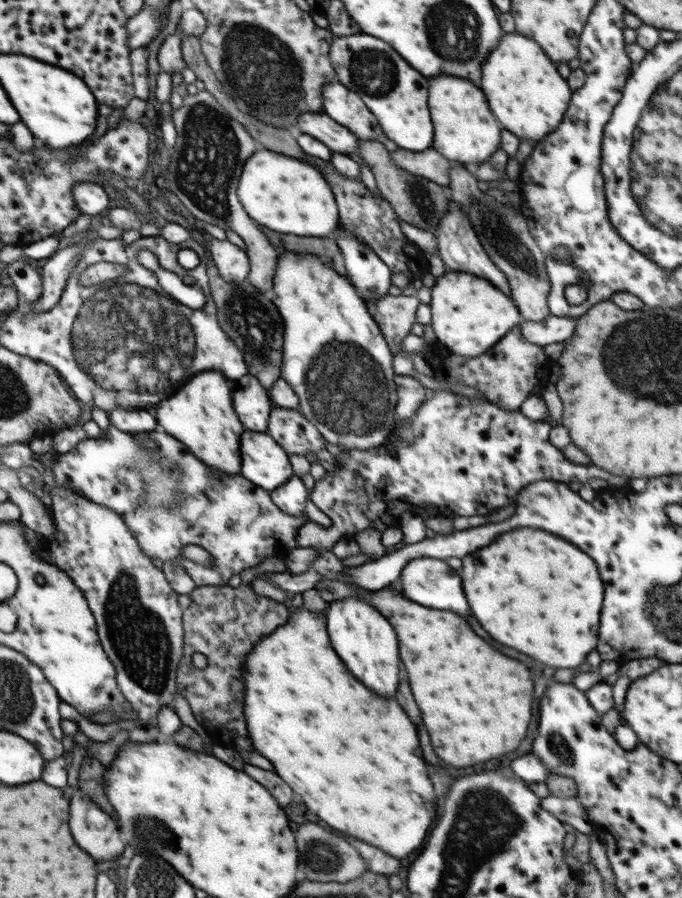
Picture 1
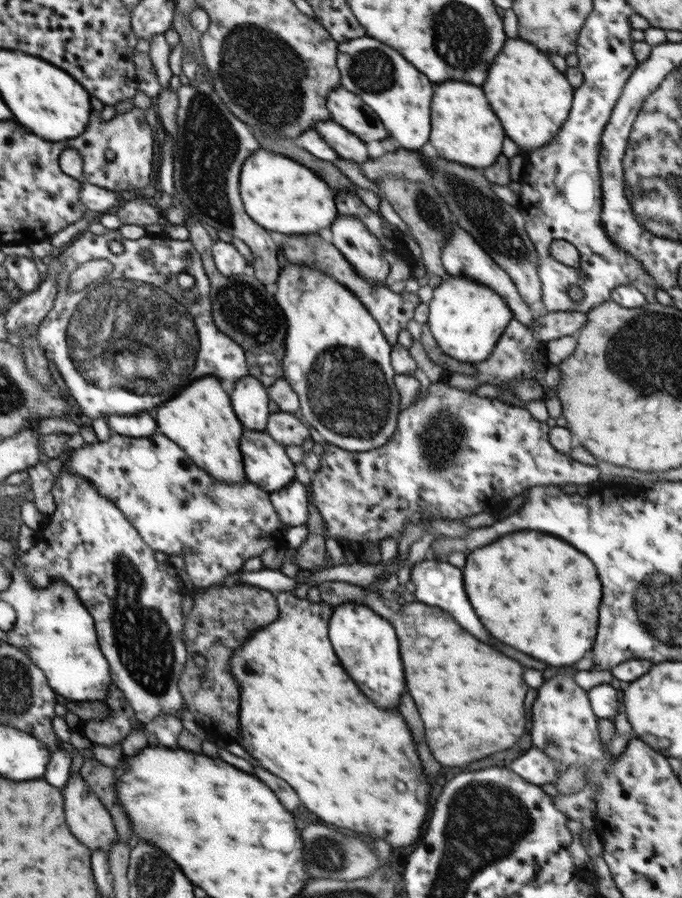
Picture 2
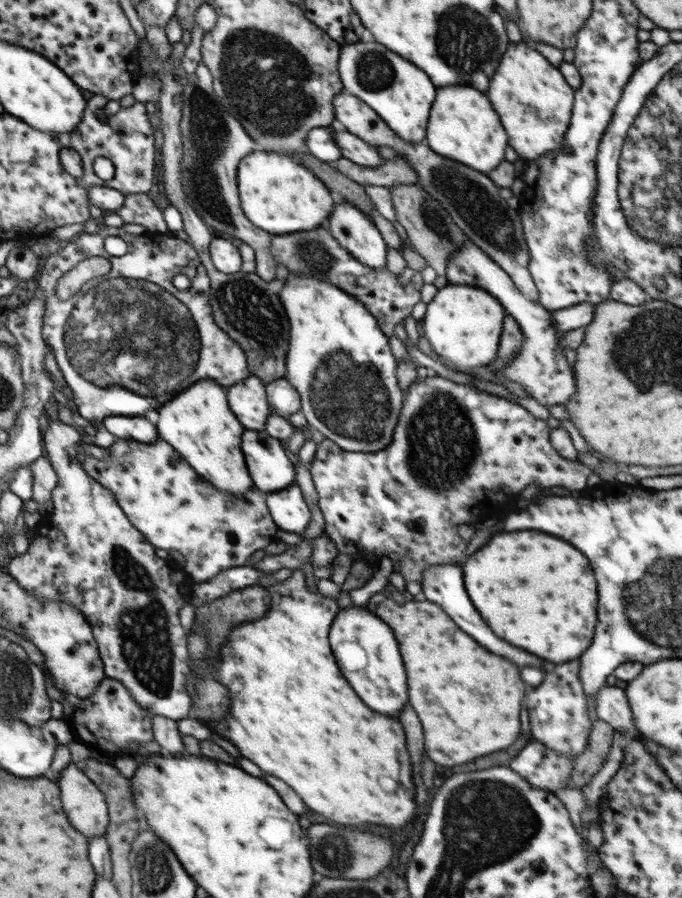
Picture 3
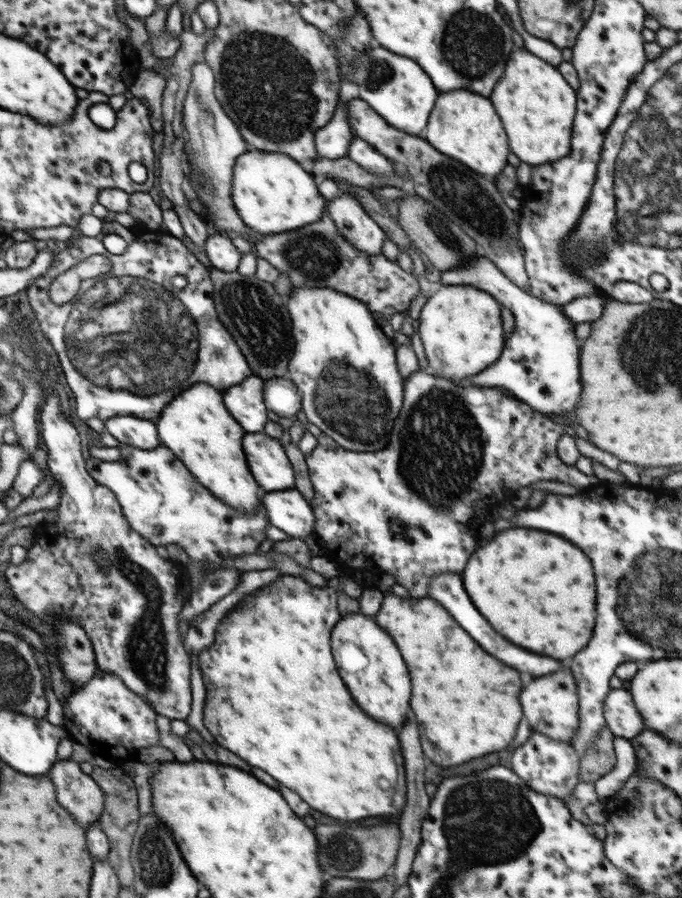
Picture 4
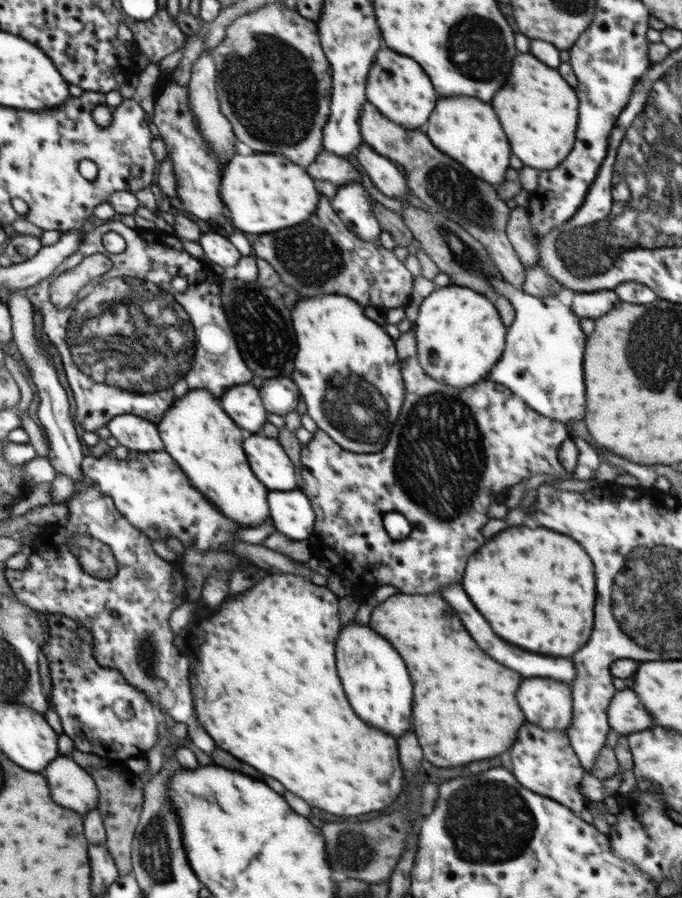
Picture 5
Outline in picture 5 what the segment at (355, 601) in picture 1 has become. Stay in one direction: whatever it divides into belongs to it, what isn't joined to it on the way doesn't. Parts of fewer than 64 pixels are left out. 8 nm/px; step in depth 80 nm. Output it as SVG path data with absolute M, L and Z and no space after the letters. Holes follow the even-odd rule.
M352 621L341 626L335 644L338 676L354 712L370 726L400 736L410 730L412 718L412 682L404 660L388 640L367 624Z

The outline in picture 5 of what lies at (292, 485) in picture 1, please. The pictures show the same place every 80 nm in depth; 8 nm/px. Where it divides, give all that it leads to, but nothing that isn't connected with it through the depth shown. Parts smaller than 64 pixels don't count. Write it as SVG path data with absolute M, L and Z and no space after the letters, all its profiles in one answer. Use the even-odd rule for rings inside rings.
M301 489L269 491L269 521L276 530L294 541L307 540L315 527L315 512Z

